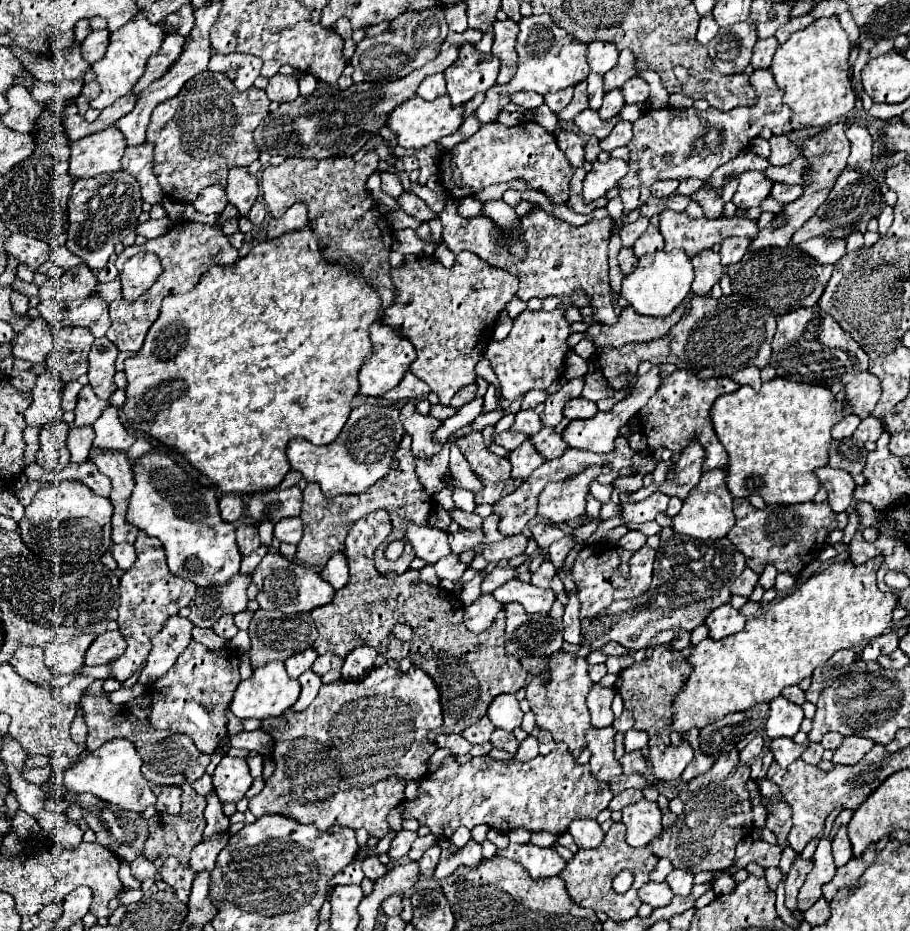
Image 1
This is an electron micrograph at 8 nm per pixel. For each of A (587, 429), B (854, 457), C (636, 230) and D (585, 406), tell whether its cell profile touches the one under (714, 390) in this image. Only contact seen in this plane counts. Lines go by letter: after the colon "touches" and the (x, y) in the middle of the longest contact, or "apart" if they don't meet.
A: touches (652, 396)
B: apart
C: apart
D: apart

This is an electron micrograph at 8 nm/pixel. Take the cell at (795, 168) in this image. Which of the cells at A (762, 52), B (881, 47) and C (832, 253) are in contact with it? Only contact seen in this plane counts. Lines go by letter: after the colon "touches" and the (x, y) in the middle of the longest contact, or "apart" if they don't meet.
A: apart
B: apart
C: apart

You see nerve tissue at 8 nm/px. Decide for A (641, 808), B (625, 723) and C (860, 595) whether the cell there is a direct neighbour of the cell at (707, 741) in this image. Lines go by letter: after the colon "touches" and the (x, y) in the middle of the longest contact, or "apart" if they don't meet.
A: apart
B: apart
C: touches (733, 712)

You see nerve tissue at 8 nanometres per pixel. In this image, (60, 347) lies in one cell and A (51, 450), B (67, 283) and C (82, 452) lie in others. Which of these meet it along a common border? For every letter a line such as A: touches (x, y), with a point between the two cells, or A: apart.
A: apart
B: touches (76, 325)
C: apart

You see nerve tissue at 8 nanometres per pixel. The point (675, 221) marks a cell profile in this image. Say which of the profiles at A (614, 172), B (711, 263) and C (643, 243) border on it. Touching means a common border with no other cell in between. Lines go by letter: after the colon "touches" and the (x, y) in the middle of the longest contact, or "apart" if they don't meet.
A: apart
B: touches (701, 250)
C: touches (662, 237)

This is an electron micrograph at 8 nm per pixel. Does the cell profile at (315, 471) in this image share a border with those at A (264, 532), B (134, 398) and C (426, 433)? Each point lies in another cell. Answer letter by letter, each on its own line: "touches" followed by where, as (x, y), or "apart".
A: apart
B: touches (314, 442)
C: touches (400, 421)

